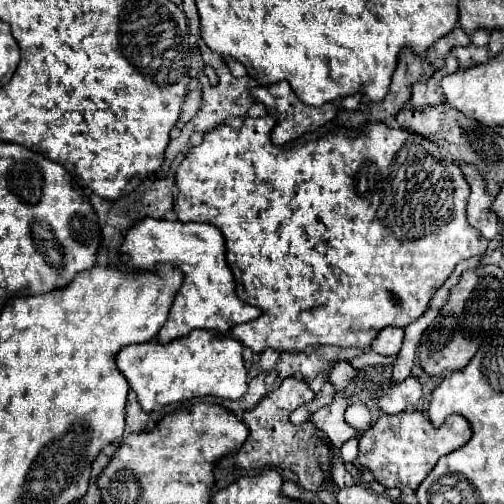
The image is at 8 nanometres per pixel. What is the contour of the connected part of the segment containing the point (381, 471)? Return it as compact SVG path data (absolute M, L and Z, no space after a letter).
M402 411L398 415L380 415L368 431L362 433L358 445L356 463L360 469L370 469L380 485L386 489L412 489L416 491L424 477L432 471L436 461L468 443L472 437L470 423L460 415L450 415L440 427L434 427L430 419L420 411Z

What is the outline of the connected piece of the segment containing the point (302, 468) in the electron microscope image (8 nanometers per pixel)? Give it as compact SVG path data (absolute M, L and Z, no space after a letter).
M296 377L284 379L276 391L268 393L254 409L244 413L242 421L248 425L250 435L244 441L244 445L238 449L238 453L224 457L218 465L246 469L246 471L254 471L254 469L292 471L296 475L296 481L300 487L318 493L324 485L328 485L332 495L336 495L338 485L332 479L330 439L312 421L306 421L302 425L290 423L290 413L296 407L300 407L312 399L314 399L314 391L310 389L310 385L306 381L296 379Z

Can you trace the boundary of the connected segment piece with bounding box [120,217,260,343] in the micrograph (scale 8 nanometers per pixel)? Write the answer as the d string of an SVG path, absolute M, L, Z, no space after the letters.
M144 217L128 229L120 245L120 255L128 257L128 265L134 271L154 271L156 265L170 263L184 275L180 295L174 297L168 321L156 335L160 343L170 343L176 337L188 335L192 329L228 333L232 325L252 321L260 315L260 309L238 299L234 291L234 275L226 263L224 237L220 229L210 223L180 223Z

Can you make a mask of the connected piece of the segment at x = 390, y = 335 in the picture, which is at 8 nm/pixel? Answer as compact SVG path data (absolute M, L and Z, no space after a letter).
M384 327L374 341L370 343L370 349L380 353L380 355L396 355L402 347L402 339L404 339L404 329L400 327Z

